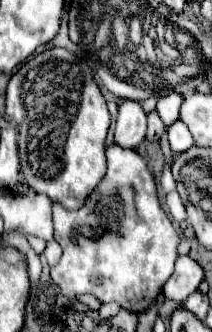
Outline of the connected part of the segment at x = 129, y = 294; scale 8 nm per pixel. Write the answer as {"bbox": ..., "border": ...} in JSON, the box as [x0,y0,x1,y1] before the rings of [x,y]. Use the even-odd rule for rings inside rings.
{"bbox":[51,144,179,314],"border":[[[113,144],[113,146],[107,146],[107,174],[105,174],[105,178],[99,182],[99,186],[91,192],[91,196],[85,200],[85,204],[79,208],[79,210],[75,210],[75,212],[69,212],[69,210],[65,210],[61,204],[57,204],[57,202],[53,202],[53,224],[55,224],[55,240],[59,242],[59,246],[63,248],[63,256],[61,256],[61,260],[55,264],[55,266],[51,266],[51,278],[53,278],[53,282],[61,288],[61,294],[65,296],[65,298],[77,298],[79,294],[93,294],[95,298],[99,298],[101,302],[117,302],[121,308],[125,308],[125,310],[129,310],[129,312],[135,312],[135,314],[139,314],[139,312],[145,312],[147,308],[149,308],[149,304],[155,300],[155,296],[157,296],[157,292],[163,288],[163,284],[169,280],[169,276],[173,274],[173,266],[175,266],[175,260],[177,260],[177,246],[179,246],[179,234],[177,234],[177,230],[173,228],[173,224],[171,224],[171,220],[169,220],[169,216],[163,212],[163,208],[159,206],[159,200],[157,200],[157,190],[155,190],[155,180],[153,180],[153,176],[151,176],[151,172],[147,170],[147,164],[145,164],[145,160],[135,152],[135,150],[127,150],[127,148],[121,148],[121,146],[117,146],[117,144]],[[85,226],[89,226],[91,230],[93,230],[93,234],[95,234],[95,238],[87,238],[87,236],[83,236],[83,234],[79,234],[79,236],[73,236],[73,232],[75,232],[75,228],[85,228]]]}

